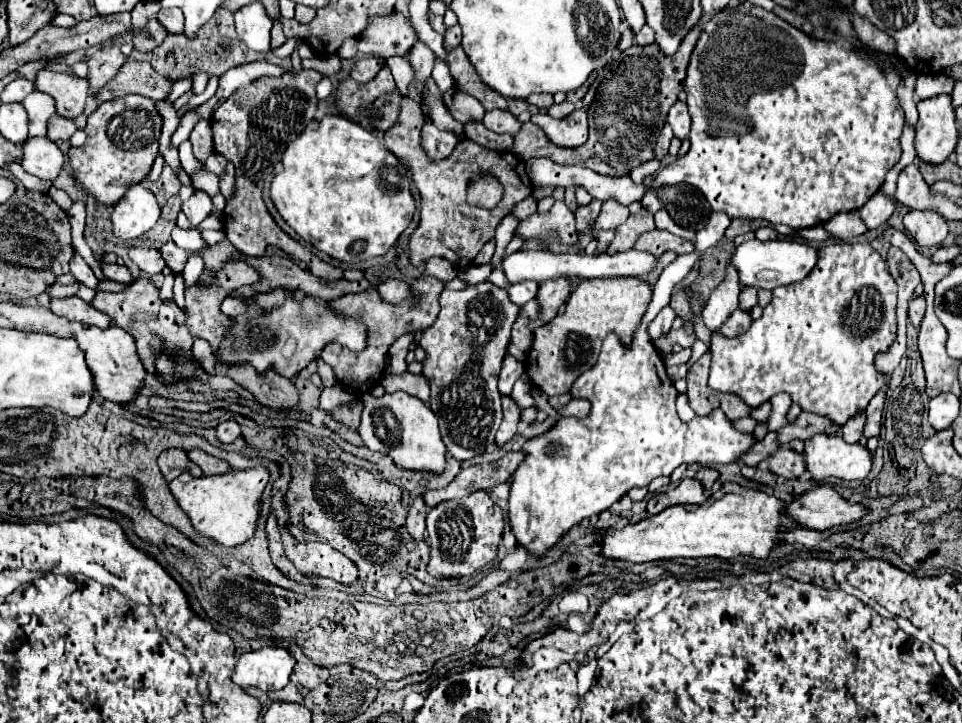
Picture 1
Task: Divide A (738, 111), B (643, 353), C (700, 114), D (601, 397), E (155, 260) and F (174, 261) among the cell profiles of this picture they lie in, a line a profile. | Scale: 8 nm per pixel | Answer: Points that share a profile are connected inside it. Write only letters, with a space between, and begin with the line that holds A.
A C
B D
E
F

